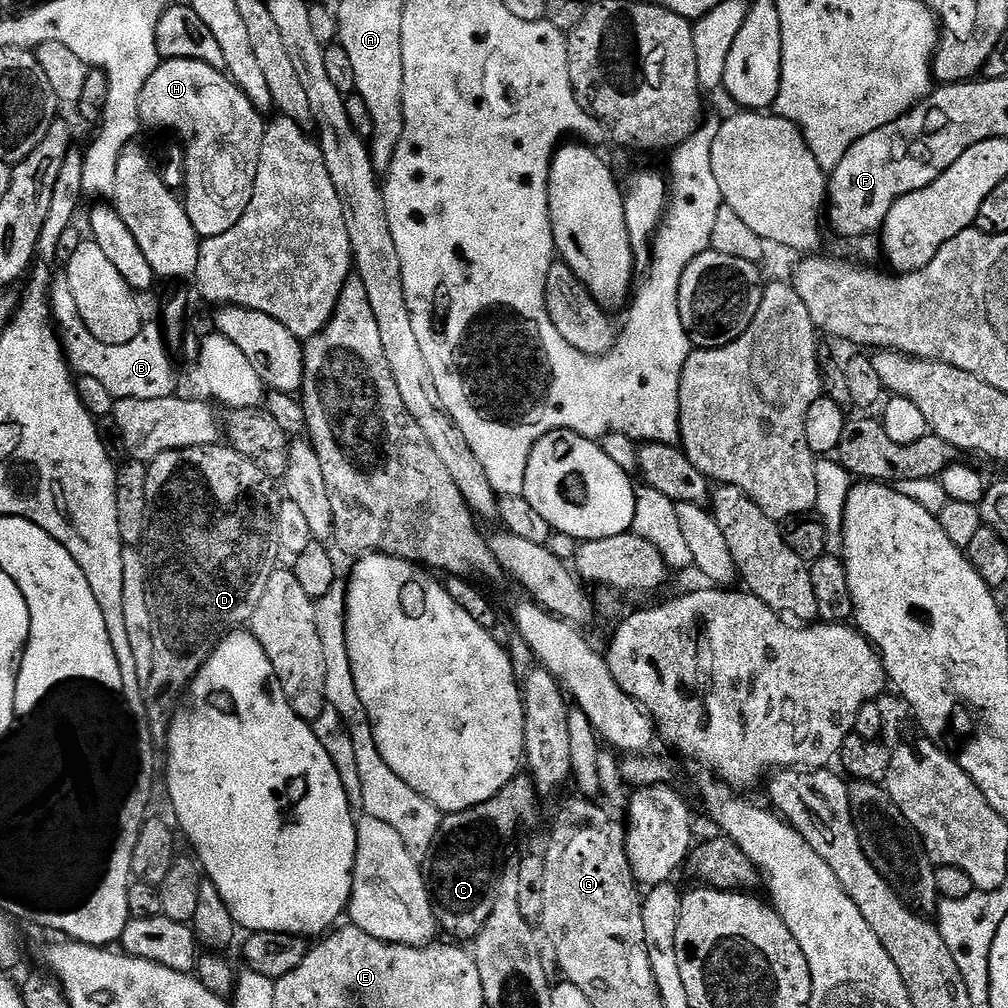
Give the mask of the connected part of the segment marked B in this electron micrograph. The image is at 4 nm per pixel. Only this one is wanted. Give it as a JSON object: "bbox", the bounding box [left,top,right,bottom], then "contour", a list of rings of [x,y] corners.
{"bbox":[50,278,177,400],"contour":[[[64,278],[57,279],[51,285],[50,307],[64,354],[68,358],[68,367],[73,373],[96,378],[106,386],[116,400],[166,398],[177,391],[176,368],[168,357],[169,345],[166,343],[165,335],[157,325],[156,329],[152,322],[145,323],[140,333],[125,344],[98,342],[98,338],[94,338],[94,334],[90,334],[90,330],[82,322],[78,306],[74,306],[74,294],[70,294],[70,286]]]}

